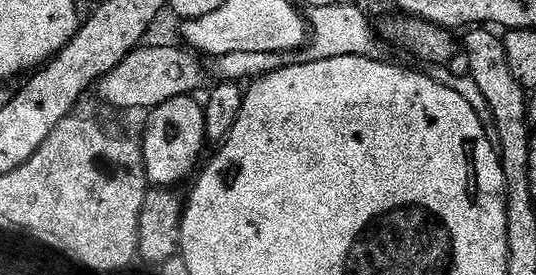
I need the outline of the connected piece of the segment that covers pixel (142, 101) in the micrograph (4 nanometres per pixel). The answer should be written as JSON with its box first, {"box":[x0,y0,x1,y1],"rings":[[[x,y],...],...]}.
{"box":[95,44,206,110],"rings":[[[169,44],[136,48],[134,52],[127,54],[127,58],[123,58],[123,62],[119,62],[119,66],[115,66],[115,70],[111,70],[111,74],[99,81],[95,92],[101,95],[103,103],[110,104],[113,108],[146,110],[163,106],[163,102],[171,98],[197,94],[201,87],[206,87],[205,68],[200,62],[202,59],[192,51],[181,48],[172,48]]]}

